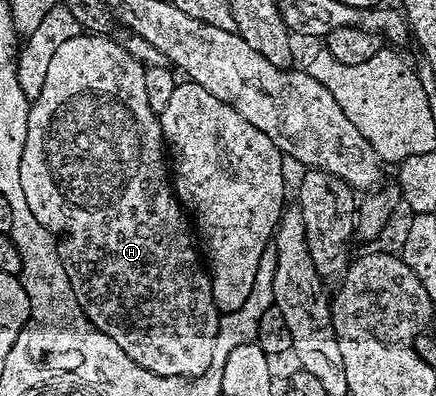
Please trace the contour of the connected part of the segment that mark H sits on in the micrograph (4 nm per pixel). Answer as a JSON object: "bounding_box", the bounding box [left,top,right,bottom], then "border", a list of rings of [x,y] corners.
{"bounding_box":[19,34,219,378],"border":[[[82,34],[59,46],[59,51],[51,58],[47,69],[47,78],[43,81],[43,90],[39,98],[31,101],[27,118],[27,142],[23,142],[23,162],[19,168],[19,182],[23,186],[23,198],[27,198],[27,206],[31,206],[31,214],[39,218],[39,222],[53,235],[57,242],[57,252],[63,262],[63,270],[67,270],[67,278],[71,282],[71,290],[75,290],[75,298],[83,310],[83,314],[96,326],[127,358],[131,358],[139,366],[151,370],[160,376],[184,376],[192,378],[202,376],[211,366],[211,358],[217,341],[219,313],[213,297],[213,282],[203,263],[190,217],[177,198],[171,183],[171,168],[165,165],[167,145],[161,135],[161,122],[158,113],[151,110],[151,102],[147,102],[147,82],[145,81],[145,65],[129,53],[124,43],[116,44],[108,35]]]}

